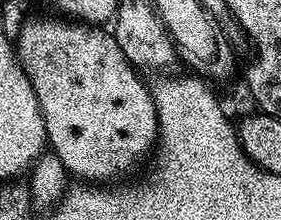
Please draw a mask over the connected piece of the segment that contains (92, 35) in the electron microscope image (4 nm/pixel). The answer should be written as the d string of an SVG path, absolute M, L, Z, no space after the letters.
M65 18L58 19L30 19L22 27L18 39L16 35L16 58L21 63L24 73L28 77L28 81L32 85L32 89L36 93L36 101L40 105L40 113L44 117L44 125L46 126L46 141L49 150L53 152L60 161L64 161L64 169L67 176L76 178L78 181L85 181L90 185L106 185L117 175L126 175L146 154L149 156L155 150L158 141L158 114L156 113L156 105L154 97L149 86L142 84L143 76L128 61L128 57L124 57L124 49L120 49L120 45L114 40L113 34L109 30L103 29L98 25L87 25L77 21L67 21Z

